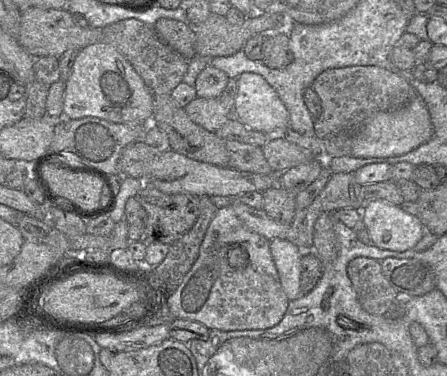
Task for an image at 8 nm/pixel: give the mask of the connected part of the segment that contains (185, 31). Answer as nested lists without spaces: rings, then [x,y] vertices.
[[[161,18],[154,24],[154,29],[161,40],[187,60],[191,60],[197,55],[194,29],[188,23]]]

